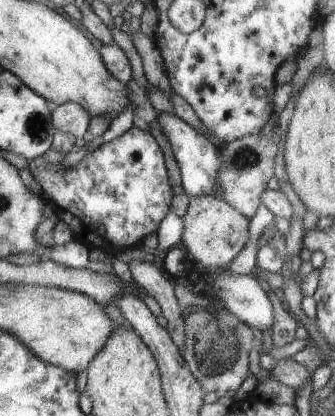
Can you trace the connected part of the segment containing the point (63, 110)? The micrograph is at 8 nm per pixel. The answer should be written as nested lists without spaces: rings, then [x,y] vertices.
[[[63,103],[52,107],[51,122],[56,131],[69,133],[75,138],[83,138],[91,117],[77,103]]]

